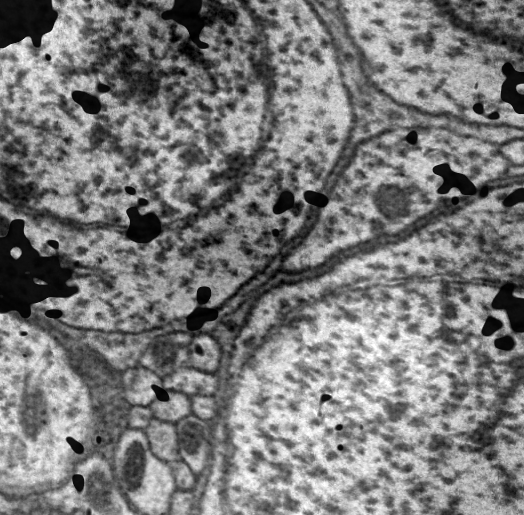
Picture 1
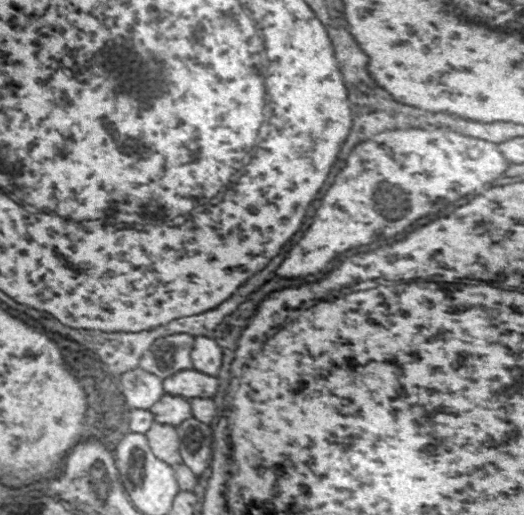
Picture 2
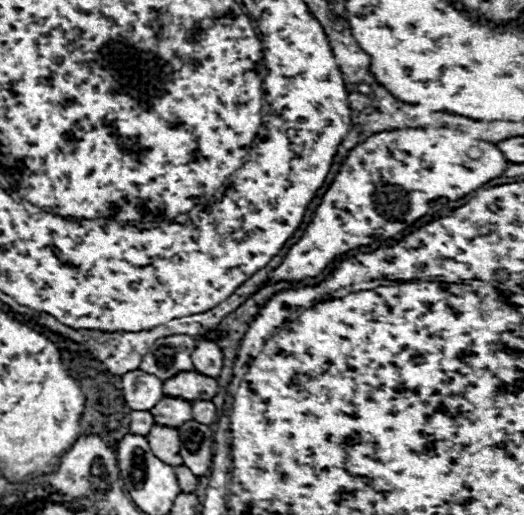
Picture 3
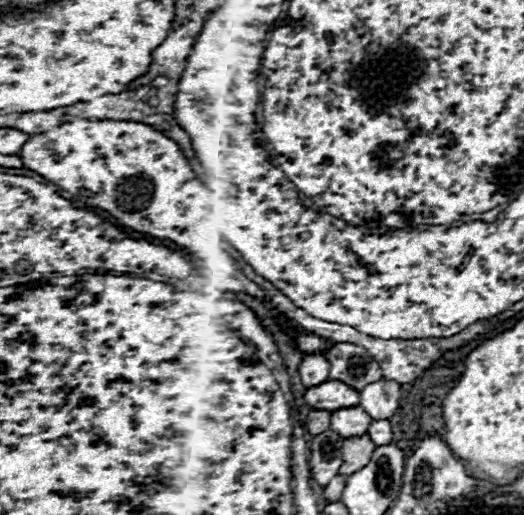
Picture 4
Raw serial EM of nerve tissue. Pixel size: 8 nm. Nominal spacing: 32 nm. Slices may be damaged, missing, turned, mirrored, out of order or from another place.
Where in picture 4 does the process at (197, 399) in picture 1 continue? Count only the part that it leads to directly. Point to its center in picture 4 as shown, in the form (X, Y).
(316, 422)

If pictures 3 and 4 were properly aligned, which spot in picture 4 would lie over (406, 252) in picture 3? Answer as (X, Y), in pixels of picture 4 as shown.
(118, 244)

